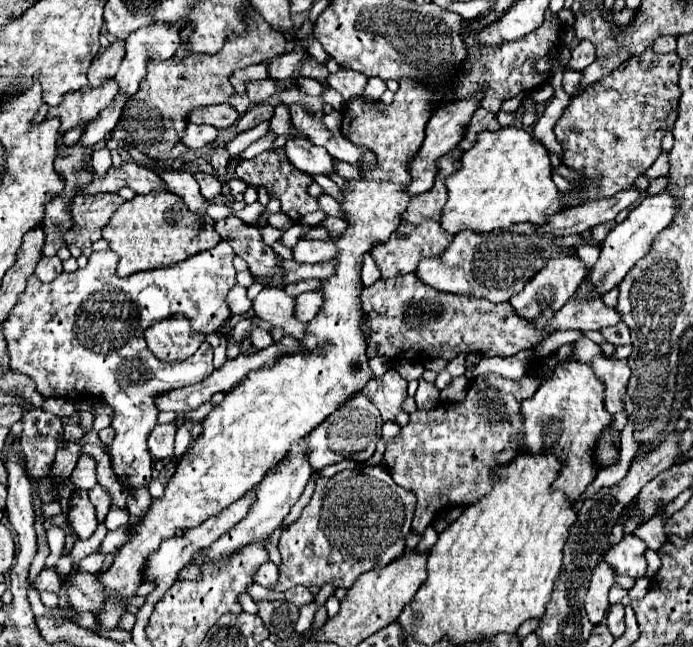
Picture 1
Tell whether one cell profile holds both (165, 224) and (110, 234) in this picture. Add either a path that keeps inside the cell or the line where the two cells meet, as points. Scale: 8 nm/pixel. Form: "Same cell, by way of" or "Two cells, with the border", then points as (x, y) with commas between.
Same cell, by way of (164, 229)

